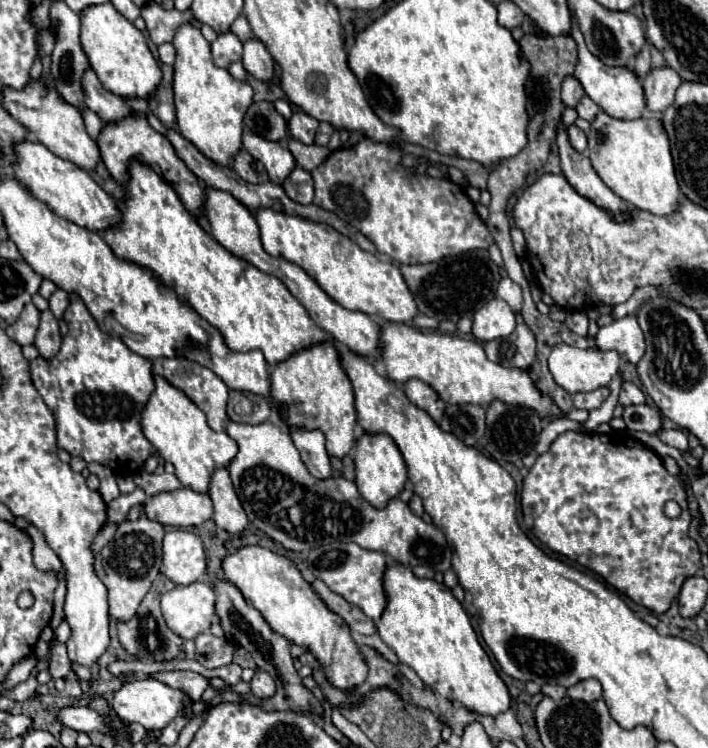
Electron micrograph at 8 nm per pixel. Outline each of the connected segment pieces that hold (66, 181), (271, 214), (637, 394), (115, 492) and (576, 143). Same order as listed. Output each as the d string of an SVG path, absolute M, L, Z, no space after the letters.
M37 142L17 144L15 156L17 156L17 162L13 166L15 178L59 216L67 218L69 222L77 226L85 226L87 230L93 230L93 232L103 232L107 228L121 224L123 214L117 202L85 170L81 170L73 162L55 156L51 150L47 150L43 144L37 144Z
M269 208L255 210L255 218L261 228L265 252L301 266L335 302L347 310L357 310L377 320L391 322L411 322L419 314L415 298L401 270L393 262L363 252L351 238L345 236L341 246L341 234L327 224L305 222L303 218L293 218Z
M623 382L621 394L619 394L619 404L633 406L633 404L643 404L643 402L645 402L645 394L641 392L641 388L637 388L631 382Z
M91 462L87 468L89 468L89 472L93 472L93 474L97 474L97 476L99 476L99 480L101 480L99 494L103 496L103 500L105 500L105 502L111 502L111 500L115 500L115 498L121 494L121 492L119 492L119 488L117 488L115 474L113 474L109 468L105 468L105 466L97 464L97 462Z
M573 124L573 126L569 126L567 136L569 136L571 146L573 146L577 152L587 152L587 136L585 136L583 130L579 130L579 128Z

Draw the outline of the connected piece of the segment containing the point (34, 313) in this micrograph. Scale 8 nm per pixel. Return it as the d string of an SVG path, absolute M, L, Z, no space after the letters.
M25 304L19 320L7 328L7 334L21 346L33 344L33 338L39 326L39 318L41 318L41 312L35 308L35 304Z

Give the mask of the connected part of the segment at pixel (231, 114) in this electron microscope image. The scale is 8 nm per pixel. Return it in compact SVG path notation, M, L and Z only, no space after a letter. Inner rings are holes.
M183 24L177 30L173 44L177 48L173 90L179 132L215 164L231 166L237 150L243 146L243 116L253 102L253 88L247 82L235 80L225 68L213 66L209 42L191 24Z

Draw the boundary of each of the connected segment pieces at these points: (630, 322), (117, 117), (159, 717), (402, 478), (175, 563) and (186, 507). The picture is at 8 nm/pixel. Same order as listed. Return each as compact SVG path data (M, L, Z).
M625 316L613 320L609 326L601 326L595 344L599 350L615 350L625 362L637 364L645 354L643 332L635 316Z
M91 68L83 76L83 90L85 90L85 102L89 110L99 114L105 124L121 122L133 114L133 110L127 106L127 102L121 96L115 96L101 86L99 78Z
M143 678L143 680L133 680L133 682L123 684L123 688L115 692L113 708L121 720L137 722L137 724L145 726L145 730L163 730L179 714L193 718L193 708L191 708L189 696L181 690L165 686L163 682L159 682L155 678Z
M363 434L355 446L355 484L361 496L375 508L387 506L391 498L397 498L407 482L407 466L397 444L387 434Z
M169 530L163 538L163 574L177 586L203 580L207 560L199 536L187 530Z
M179 488L147 498L143 502L143 516L163 526L189 528L213 518L213 502L207 494Z

